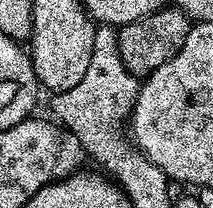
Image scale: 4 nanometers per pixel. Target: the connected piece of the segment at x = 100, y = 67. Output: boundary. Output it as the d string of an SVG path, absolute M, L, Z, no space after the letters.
M97 25L96 34L94 35L94 55L90 55L90 67L86 67L86 75L82 75L82 80L78 82L78 87L70 87L70 91L55 94L51 98L53 100L52 109L56 112L54 114L55 120L74 135L78 135L78 143L82 143L85 154L91 160L93 157L101 165L97 165L101 170L111 174L117 185L126 181L126 177L128 177L126 169L130 165L130 183L134 187L134 163L136 163L136 167L140 165L142 171L152 171L154 164L149 161L147 155L141 149L136 148L135 144L125 134L125 138L120 134L120 128L123 125L125 128L126 122L129 120L136 97L140 93L142 81L141 78L130 72L126 67L126 63L122 63L122 55L118 51L116 34L117 30L111 25Z

